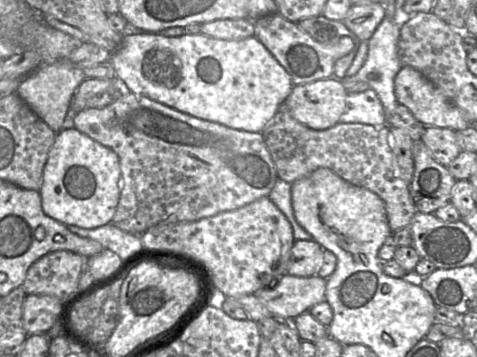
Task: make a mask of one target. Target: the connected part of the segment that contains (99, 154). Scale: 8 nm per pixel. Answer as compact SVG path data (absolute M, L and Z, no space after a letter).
M75 128L57 132L42 175L39 194L43 212L52 219L80 228L109 224L121 192L121 168L117 154Z

